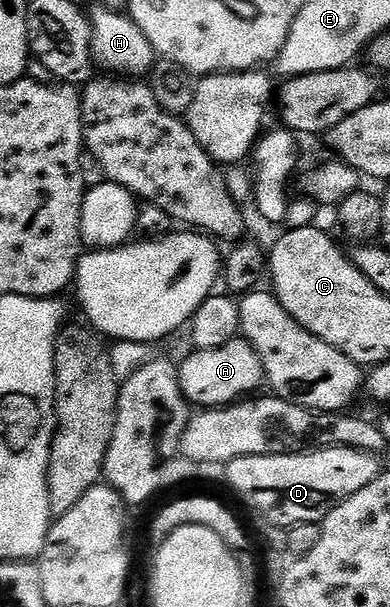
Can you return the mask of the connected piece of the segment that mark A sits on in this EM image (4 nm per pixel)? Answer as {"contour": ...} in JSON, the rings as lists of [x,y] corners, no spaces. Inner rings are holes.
{"contour":[[[243,337],[219,345],[219,349],[194,350],[185,360],[180,360],[181,391],[186,403],[197,409],[227,407],[252,396],[260,383],[266,382],[263,361],[259,353]]]}

